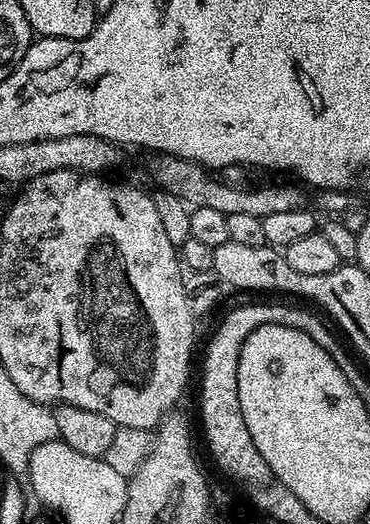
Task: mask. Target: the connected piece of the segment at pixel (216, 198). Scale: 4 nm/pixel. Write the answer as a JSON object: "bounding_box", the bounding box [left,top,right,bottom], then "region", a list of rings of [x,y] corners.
{"bounding_box":[146,153,304,218],"region":[[[155,153],[151,158],[154,159],[147,164],[146,170],[150,173],[151,180],[155,182],[153,185],[164,192],[172,192],[172,196],[180,196],[180,200],[184,200],[191,208],[203,206],[225,214],[241,212],[263,218],[273,216],[275,212],[301,210],[304,206],[301,185],[298,185],[299,187],[251,185],[249,188],[228,188],[228,184],[224,184],[217,173],[211,172],[198,162],[177,158],[171,154]]]}

